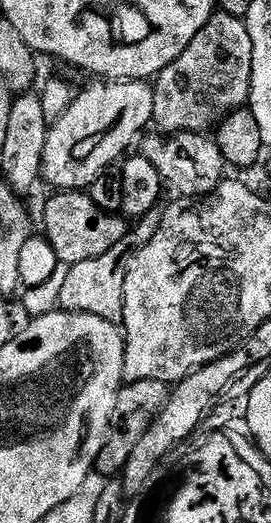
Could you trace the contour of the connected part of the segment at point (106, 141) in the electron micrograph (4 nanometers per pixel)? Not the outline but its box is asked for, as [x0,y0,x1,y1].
[43,80,155,190]

